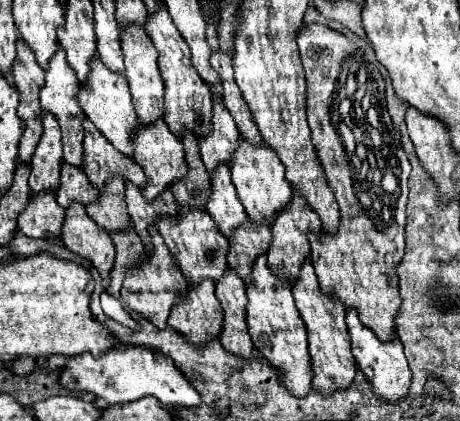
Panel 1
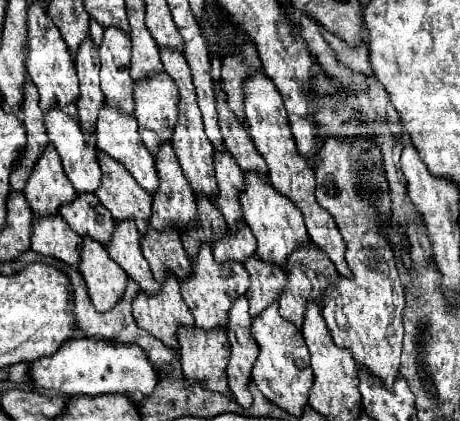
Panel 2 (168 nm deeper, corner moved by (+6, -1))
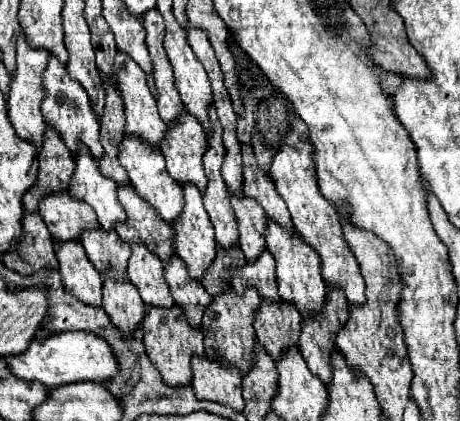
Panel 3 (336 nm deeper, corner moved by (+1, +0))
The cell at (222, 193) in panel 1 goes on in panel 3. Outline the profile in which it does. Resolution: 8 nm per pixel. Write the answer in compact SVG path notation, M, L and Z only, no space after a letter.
M264 249L254 263L244 263L242 267L234 269L230 285L234 291L244 291L246 287L256 287L260 297L266 295L266 299L278 299L274 257L270 255L270 251Z

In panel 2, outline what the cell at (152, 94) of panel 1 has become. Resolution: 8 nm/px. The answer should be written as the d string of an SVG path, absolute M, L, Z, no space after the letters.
M167 72L135 82L135 118L139 122L139 134L153 156L157 156L161 142L171 142L173 138L173 128L177 126L177 100L177 86L173 84L173 78L167 76Z

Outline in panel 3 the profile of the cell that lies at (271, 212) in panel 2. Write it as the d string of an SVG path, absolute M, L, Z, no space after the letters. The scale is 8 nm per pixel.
M268 219L264 237L268 251L276 259L276 283L282 299L290 299L298 307L298 311L302 311L302 315L320 311L326 297L326 283L322 279L322 263L318 259L318 253L296 231L290 231L272 219Z

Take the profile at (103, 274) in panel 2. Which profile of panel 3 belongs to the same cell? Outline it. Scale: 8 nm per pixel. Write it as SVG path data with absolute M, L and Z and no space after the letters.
M106 271L102 273L102 279L102 309L124 335L130 335L144 317L144 301L128 279L116 281Z

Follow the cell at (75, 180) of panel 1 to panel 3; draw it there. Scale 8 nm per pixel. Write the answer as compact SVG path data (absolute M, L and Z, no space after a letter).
M100 225L94 229L86 229L80 235L80 243L86 249L88 259L94 263L98 271L110 269L110 275L122 279L126 275L126 263L130 257L130 245L118 237L118 233L104 231Z

